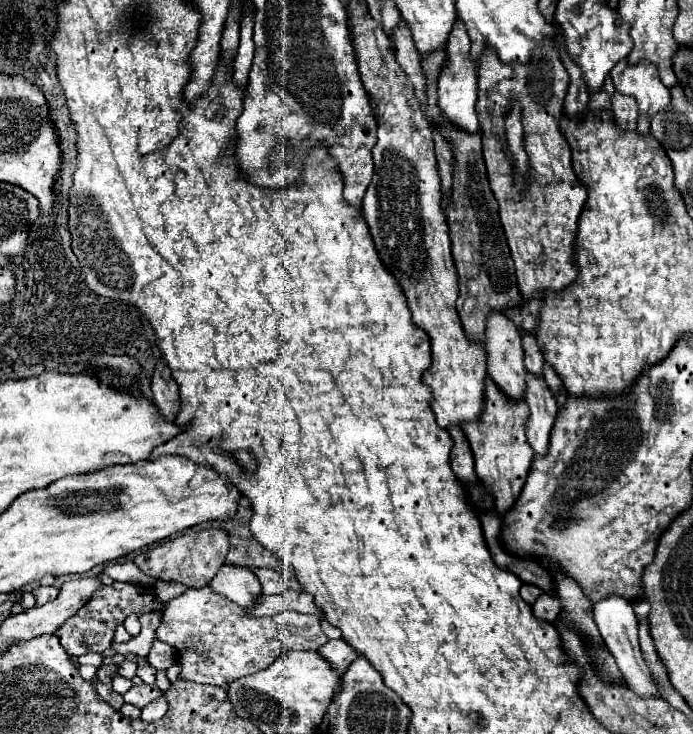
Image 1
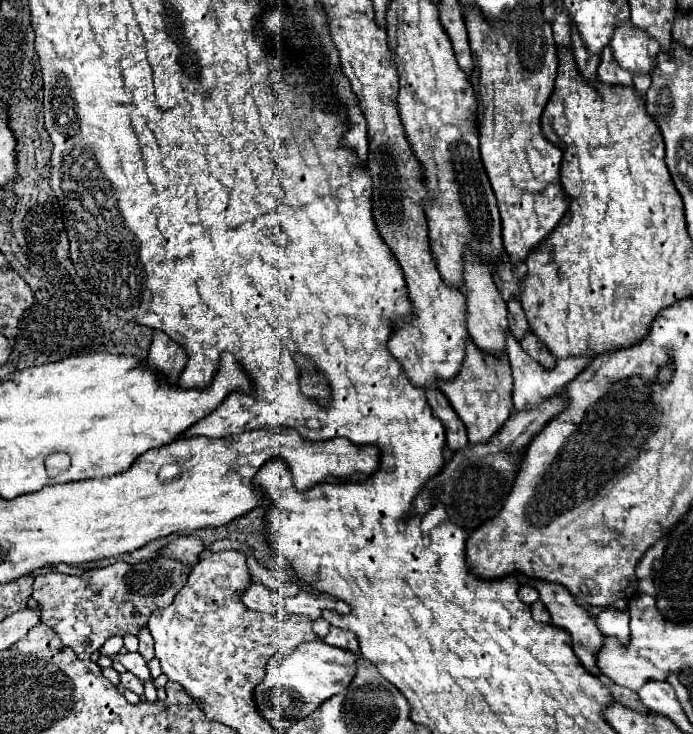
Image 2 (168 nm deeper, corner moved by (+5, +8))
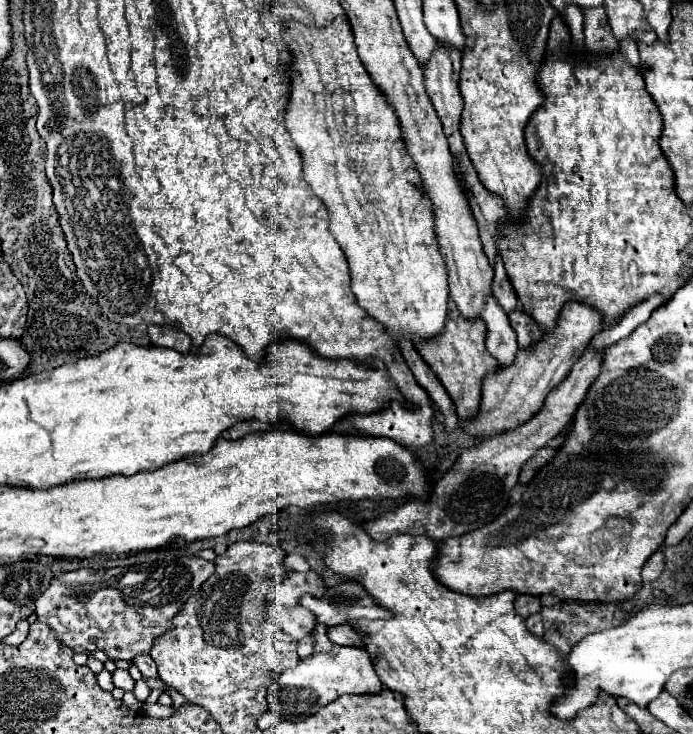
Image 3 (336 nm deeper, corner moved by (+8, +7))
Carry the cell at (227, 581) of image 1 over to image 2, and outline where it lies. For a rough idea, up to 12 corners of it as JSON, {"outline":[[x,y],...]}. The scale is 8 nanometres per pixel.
{"outline":[[259,583],[243,595],[245,607],[253,611],[287,615],[281,595]]}

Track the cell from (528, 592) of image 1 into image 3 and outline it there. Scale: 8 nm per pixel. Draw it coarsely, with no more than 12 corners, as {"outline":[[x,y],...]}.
{"outline":[[518,594],[514,602],[518,614],[528,618],[538,612],[540,598]]}

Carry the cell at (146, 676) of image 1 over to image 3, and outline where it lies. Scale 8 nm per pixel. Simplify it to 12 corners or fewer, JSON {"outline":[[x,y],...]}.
{"outline":[[142,704],[142,712],[154,718],[172,716],[172,706]]}

